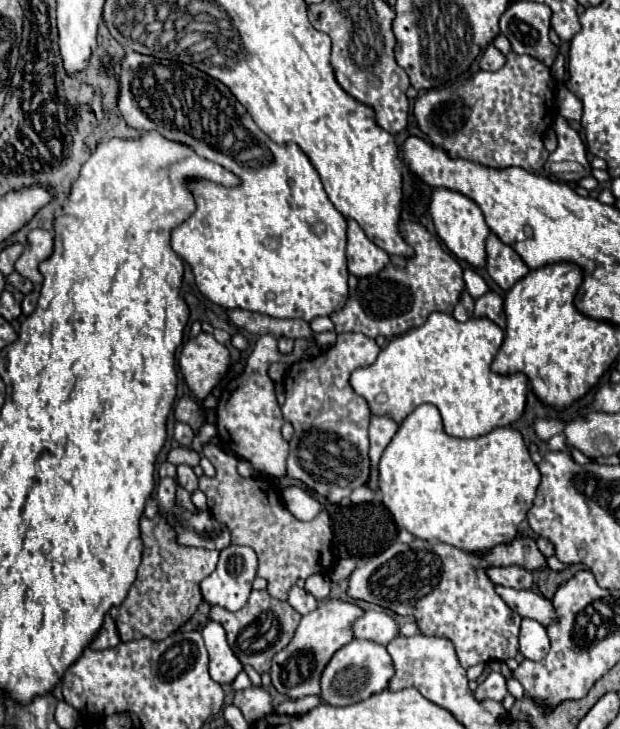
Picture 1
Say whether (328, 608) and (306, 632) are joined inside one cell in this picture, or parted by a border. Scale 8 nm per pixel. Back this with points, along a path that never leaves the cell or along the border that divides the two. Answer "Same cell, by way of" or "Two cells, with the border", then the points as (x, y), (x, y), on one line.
Same cell, by way of (318, 624)

